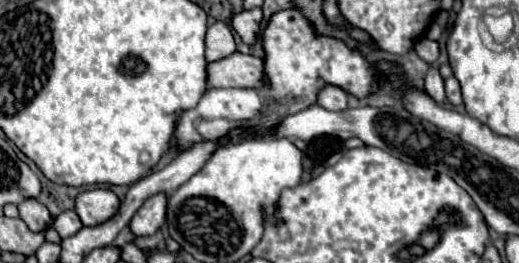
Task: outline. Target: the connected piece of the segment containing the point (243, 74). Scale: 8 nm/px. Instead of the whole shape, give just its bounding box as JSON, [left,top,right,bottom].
[207,52,263,88]

